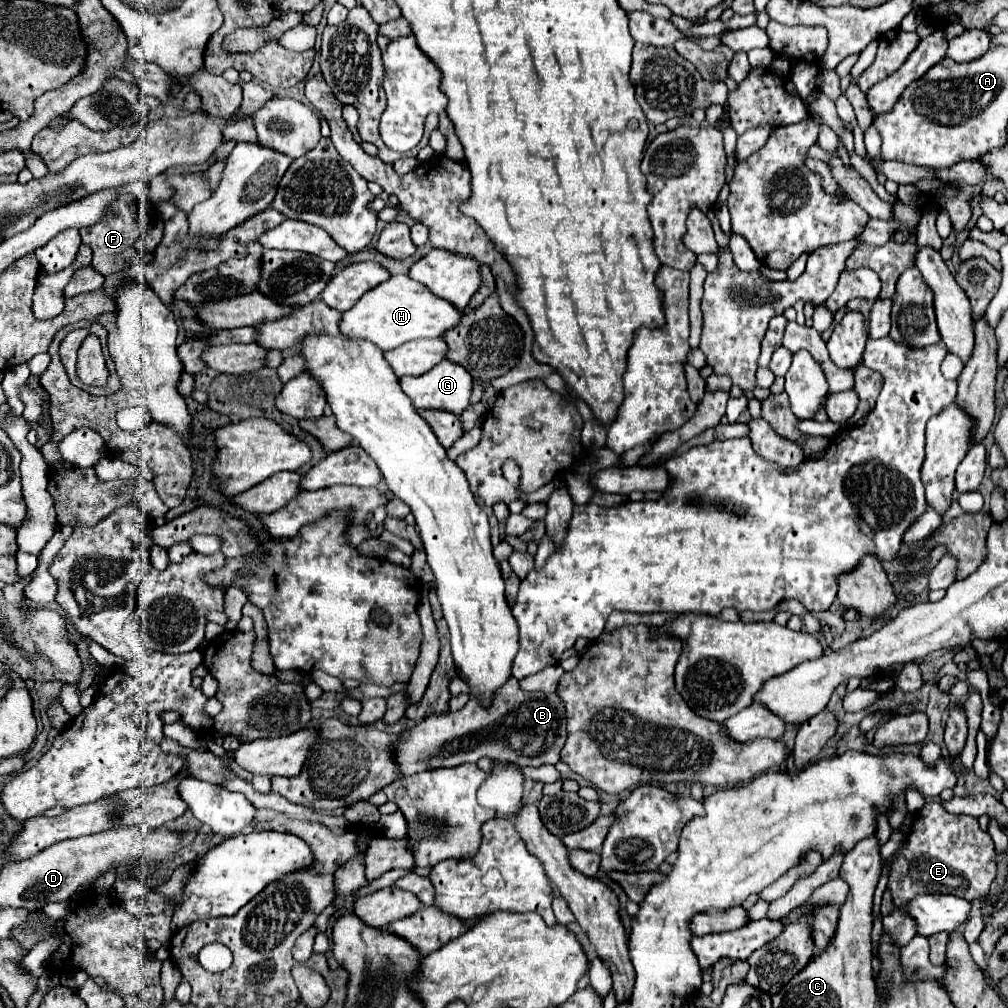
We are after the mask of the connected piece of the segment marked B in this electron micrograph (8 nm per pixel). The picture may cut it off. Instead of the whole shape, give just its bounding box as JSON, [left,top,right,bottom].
[394,677,566,775]

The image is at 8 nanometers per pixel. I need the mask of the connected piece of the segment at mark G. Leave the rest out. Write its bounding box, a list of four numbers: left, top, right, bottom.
[400,359,474,415]

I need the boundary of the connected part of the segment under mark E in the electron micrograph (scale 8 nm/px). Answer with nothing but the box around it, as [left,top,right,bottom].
[888,803,994,905]

